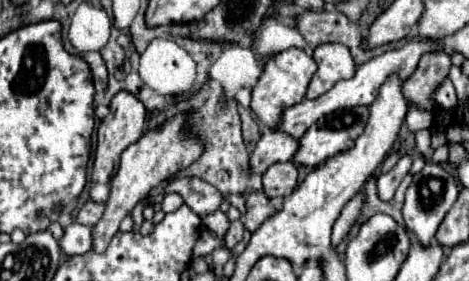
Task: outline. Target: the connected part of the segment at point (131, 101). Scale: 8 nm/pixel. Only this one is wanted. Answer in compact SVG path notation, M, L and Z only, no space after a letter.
M120 91L114 95L110 103L110 113L102 119L98 127L98 145L96 145L96 157L94 157L94 169L92 169L92 183L90 183L90 199L96 203L104 203L110 193L110 179L120 163L120 155L126 147L130 147L134 141L142 137L146 123L146 107L126 91Z

